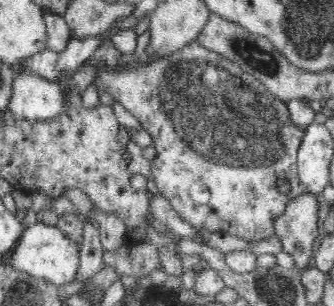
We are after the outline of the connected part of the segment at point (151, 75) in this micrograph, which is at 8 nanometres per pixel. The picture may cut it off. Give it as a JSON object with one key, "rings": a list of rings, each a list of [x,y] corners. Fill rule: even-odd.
{"rings":[[[199,41],[189,42],[187,46],[179,48],[177,52],[142,66],[136,66],[133,63],[130,65],[118,63],[117,66],[108,67],[101,65],[96,72],[95,81],[135,116],[142,128],[149,132],[154,140],[154,147],[157,152],[156,157],[151,161],[152,178],[158,190],[169,200],[181,219],[189,222],[196,229],[210,230],[211,232],[222,231],[245,239],[248,242],[258,241],[275,235],[275,227],[273,226],[275,218],[285,212],[285,206],[293,198],[308,192],[299,179],[297,165],[298,148],[306,134],[305,127],[295,126],[290,121],[290,112],[285,101],[277,99],[263,84],[254,76],[247,74],[238,64],[225,58],[222,54],[205,49]],[[283,174],[288,176],[288,181],[290,182],[290,191],[288,193],[279,193],[277,191],[276,179],[281,178]]]}

